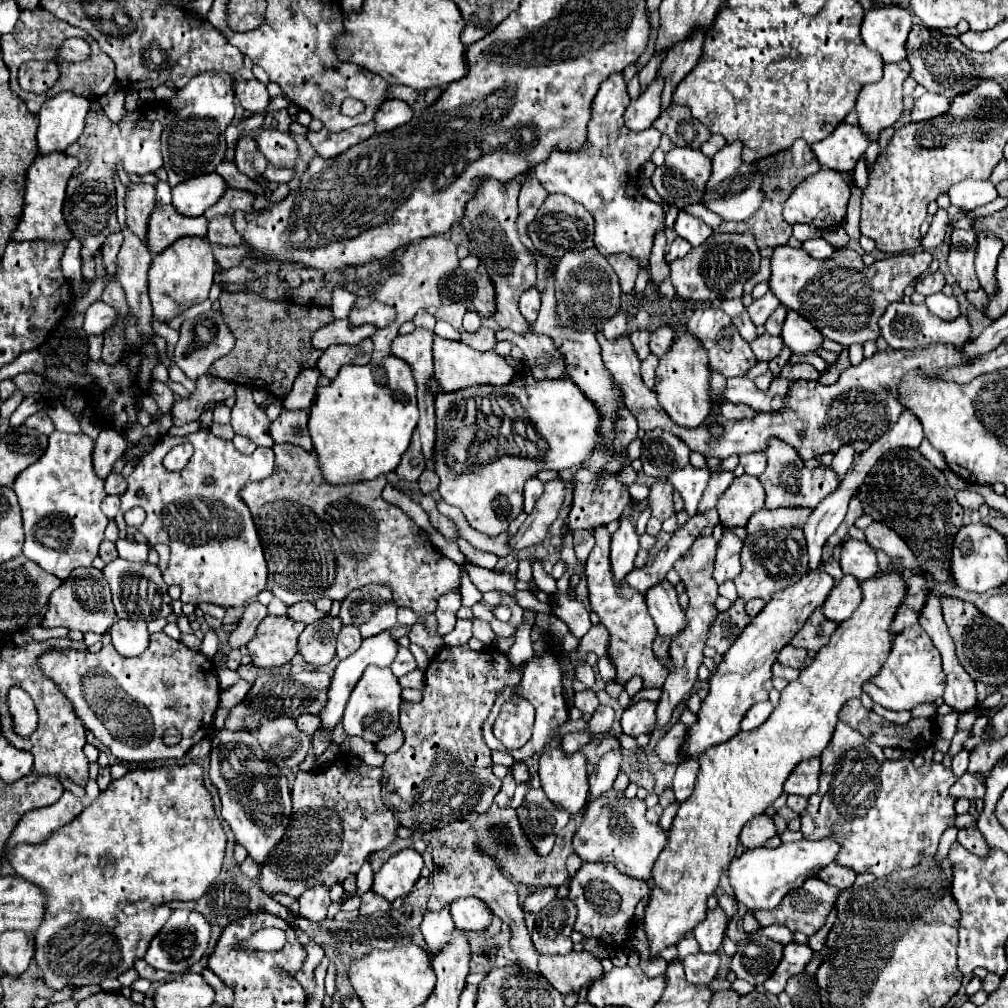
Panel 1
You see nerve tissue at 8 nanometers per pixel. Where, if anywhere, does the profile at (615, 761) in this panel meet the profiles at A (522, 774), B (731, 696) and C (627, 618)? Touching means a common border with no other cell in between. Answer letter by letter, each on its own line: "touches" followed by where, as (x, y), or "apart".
A: apart
B: apart
C: apart

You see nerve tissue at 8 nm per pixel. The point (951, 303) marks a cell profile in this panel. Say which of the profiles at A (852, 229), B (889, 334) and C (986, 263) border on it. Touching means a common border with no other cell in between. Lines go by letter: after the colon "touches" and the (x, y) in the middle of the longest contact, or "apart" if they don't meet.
A: apart
B: touches (939, 317)
C: apart

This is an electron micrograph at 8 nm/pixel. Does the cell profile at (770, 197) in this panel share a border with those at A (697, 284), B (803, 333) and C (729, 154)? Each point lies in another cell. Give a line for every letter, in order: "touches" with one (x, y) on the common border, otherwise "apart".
A: touches (741, 233)
B: apart
C: touches (752, 213)

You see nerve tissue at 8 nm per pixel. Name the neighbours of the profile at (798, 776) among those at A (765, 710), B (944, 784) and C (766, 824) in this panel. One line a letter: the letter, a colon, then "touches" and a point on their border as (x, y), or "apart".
A: apart
B: touches (818, 778)
C: apart

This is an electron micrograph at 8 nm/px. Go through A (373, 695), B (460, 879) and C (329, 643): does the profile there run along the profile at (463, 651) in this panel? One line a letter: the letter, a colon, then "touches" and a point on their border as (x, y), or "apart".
A: touches (398, 715)
B: touches (437, 829)
C: apart

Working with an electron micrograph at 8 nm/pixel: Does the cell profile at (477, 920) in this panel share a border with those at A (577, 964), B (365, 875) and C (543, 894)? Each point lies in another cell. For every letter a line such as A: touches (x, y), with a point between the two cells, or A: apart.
A: apart
B: apart
C: apart

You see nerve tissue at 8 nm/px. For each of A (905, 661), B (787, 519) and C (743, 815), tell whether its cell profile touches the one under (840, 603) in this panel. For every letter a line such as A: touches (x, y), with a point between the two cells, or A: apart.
A: apart
B: apart
C: touches (857, 606)

